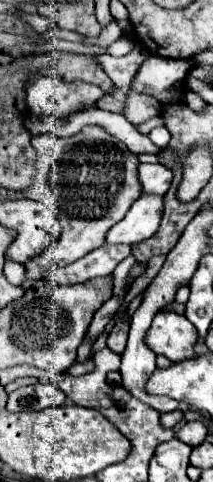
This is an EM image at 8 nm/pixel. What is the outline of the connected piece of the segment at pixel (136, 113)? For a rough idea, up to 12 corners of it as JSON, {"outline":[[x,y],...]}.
{"outline":[[130,93],[126,119],[132,125],[160,115],[158,99],[142,93]]}

